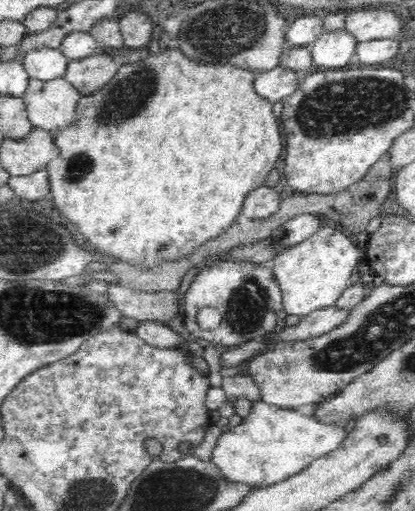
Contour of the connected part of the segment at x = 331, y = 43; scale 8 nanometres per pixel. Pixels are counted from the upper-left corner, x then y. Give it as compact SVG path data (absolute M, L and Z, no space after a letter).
M344 28L333 32L324 32L310 45L313 66L333 68L349 64L359 42Z

